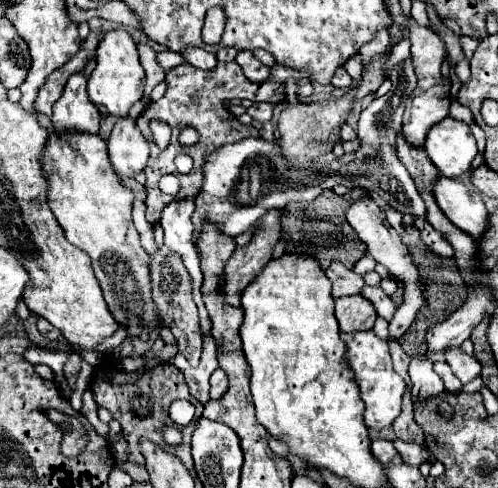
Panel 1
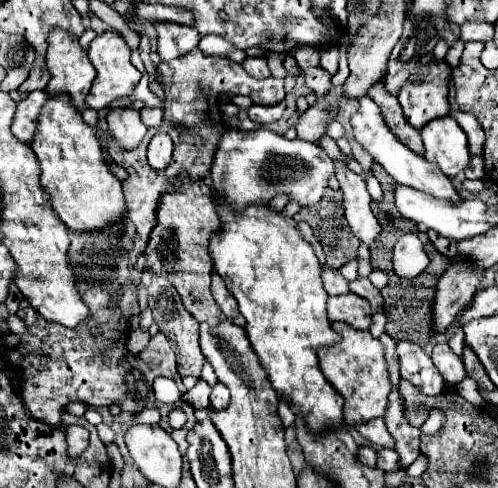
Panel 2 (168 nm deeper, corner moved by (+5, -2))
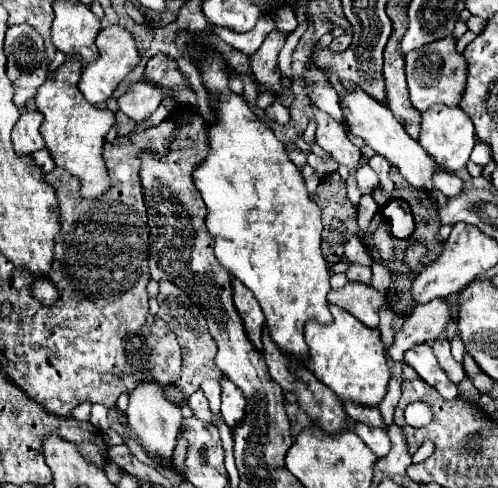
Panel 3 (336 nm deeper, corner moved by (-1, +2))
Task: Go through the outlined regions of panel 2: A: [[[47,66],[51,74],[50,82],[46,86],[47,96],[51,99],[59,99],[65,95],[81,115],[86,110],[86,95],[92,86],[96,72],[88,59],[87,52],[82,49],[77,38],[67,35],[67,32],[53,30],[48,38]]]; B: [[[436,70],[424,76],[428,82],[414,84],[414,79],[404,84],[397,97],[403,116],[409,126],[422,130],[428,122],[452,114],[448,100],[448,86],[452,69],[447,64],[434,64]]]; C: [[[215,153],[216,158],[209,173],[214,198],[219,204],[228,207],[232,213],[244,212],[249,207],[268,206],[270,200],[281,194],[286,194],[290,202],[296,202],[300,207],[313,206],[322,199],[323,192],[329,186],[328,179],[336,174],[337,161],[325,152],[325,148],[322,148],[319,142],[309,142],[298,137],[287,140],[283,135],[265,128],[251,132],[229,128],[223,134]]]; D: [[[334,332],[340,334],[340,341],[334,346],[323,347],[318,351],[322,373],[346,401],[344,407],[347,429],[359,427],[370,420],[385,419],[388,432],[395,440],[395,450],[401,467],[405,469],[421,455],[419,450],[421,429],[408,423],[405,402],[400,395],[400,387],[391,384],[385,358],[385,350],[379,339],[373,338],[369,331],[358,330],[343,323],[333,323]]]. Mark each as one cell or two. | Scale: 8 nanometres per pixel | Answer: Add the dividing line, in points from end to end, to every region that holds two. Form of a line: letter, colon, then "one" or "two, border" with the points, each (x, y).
A: one
B: one
C: one
D: two, border (392, 386), (388, 394), (385, 418)

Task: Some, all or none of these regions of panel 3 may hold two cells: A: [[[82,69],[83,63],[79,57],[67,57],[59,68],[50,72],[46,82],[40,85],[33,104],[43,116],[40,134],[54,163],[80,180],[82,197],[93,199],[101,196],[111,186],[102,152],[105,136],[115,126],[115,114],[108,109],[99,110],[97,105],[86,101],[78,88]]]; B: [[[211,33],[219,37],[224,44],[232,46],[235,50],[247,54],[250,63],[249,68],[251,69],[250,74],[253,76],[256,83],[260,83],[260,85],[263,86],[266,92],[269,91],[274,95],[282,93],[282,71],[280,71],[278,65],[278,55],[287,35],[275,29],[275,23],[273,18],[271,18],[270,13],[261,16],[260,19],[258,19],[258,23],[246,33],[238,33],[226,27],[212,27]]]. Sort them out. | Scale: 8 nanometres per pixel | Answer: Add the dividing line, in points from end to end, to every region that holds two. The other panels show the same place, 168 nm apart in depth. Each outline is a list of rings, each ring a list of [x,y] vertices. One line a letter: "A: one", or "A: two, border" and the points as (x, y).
A: one
B: two, border (274, 28), (261, 43), (249, 57)

